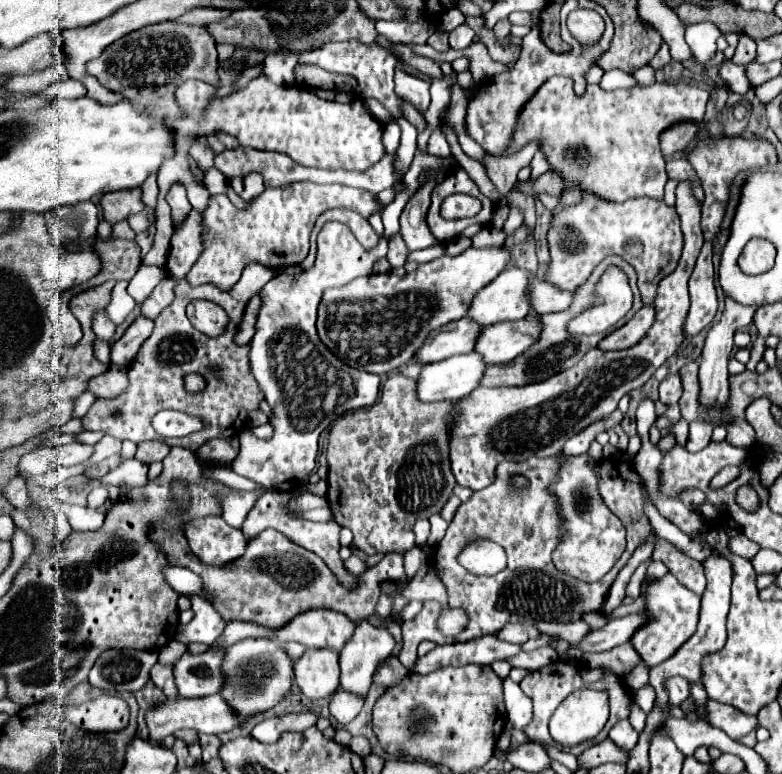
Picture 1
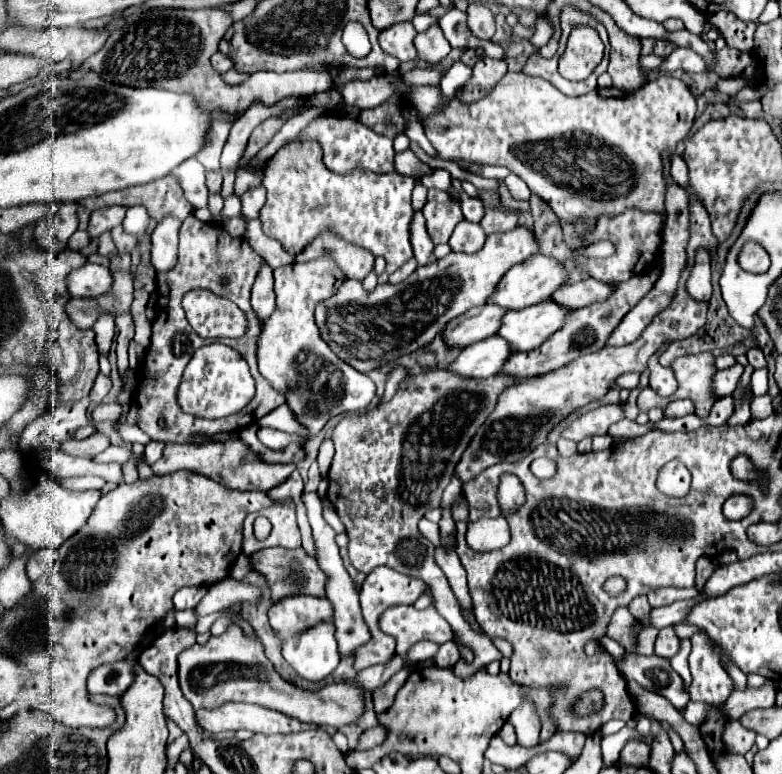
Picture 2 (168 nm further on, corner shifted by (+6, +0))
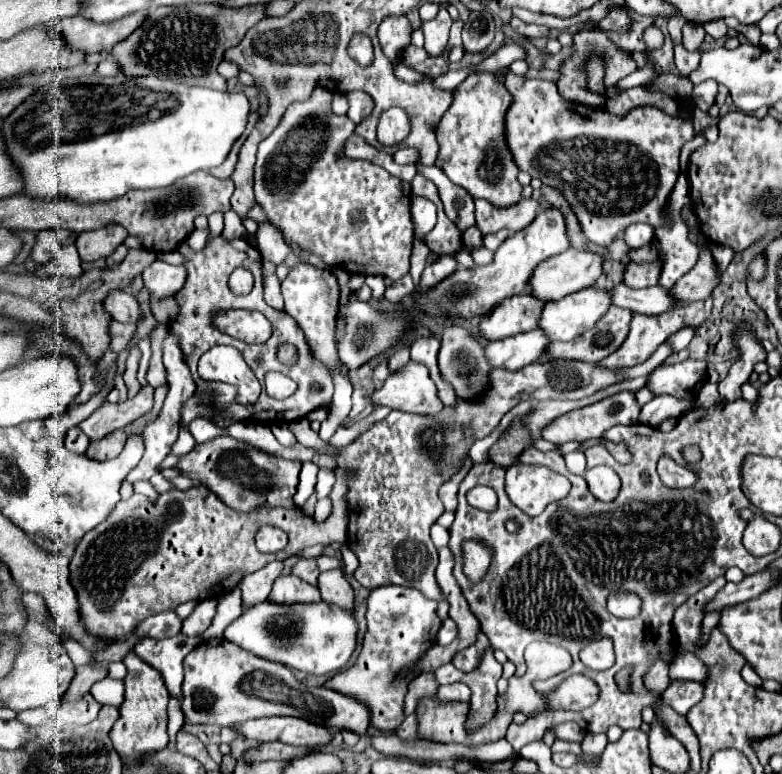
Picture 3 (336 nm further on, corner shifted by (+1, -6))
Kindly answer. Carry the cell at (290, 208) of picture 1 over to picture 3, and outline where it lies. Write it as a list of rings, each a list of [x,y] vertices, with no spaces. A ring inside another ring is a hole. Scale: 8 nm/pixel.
[[[317,87],[311,93],[311,99],[291,103],[279,127],[259,143],[253,175],[255,201],[267,213],[271,223],[283,231],[283,237],[295,255],[299,255],[301,249],[311,249],[311,253],[319,255],[327,265],[335,265],[349,273],[401,279],[409,273],[413,251],[411,185],[373,163],[339,159],[339,151],[343,151],[343,143],[355,131],[355,123],[347,115],[335,115],[331,111],[331,101],[333,93],[325,87]]]

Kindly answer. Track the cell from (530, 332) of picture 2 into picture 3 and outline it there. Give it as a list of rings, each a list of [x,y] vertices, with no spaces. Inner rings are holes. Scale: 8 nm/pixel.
[[[587,287],[559,301],[549,301],[539,327],[551,341],[571,341],[595,327],[611,305],[611,289]]]

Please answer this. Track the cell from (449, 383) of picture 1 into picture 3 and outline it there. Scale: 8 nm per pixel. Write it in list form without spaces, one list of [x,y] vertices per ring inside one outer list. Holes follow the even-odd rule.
[[[527,331],[523,335],[513,335],[511,339],[499,339],[499,343],[487,345],[487,361],[491,367],[505,367],[509,371],[521,369],[529,363],[535,363],[547,351],[547,335],[543,331]]]

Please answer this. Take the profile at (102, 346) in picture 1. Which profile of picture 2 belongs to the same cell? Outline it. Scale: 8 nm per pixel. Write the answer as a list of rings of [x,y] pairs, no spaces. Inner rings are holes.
[[[98,373],[96,383],[94,383],[94,387],[92,387],[90,395],[88,395],[88,397],[90,397],[90,403],[100,403],[100,401],[108,395],[110,387],[112,387],[110,377],[108,377],[108,375],[104,375],[104,373]]]

